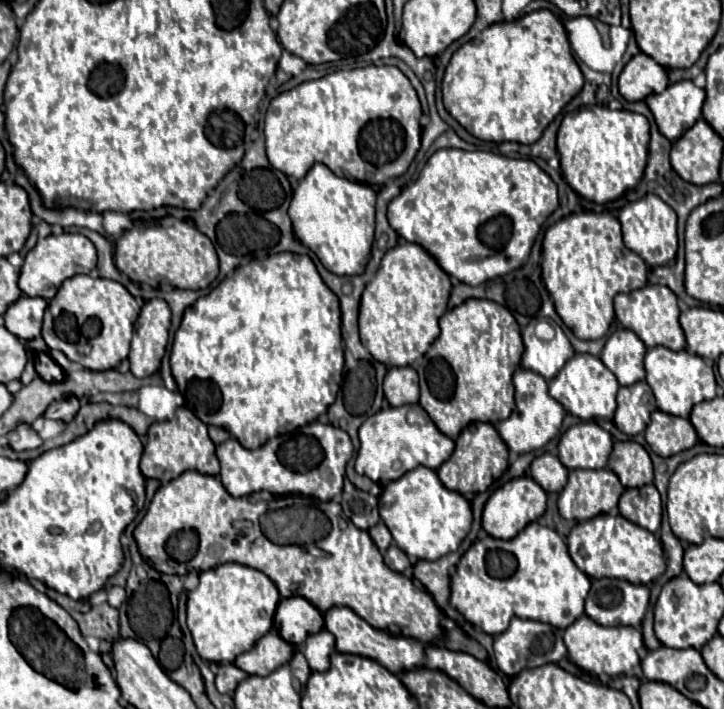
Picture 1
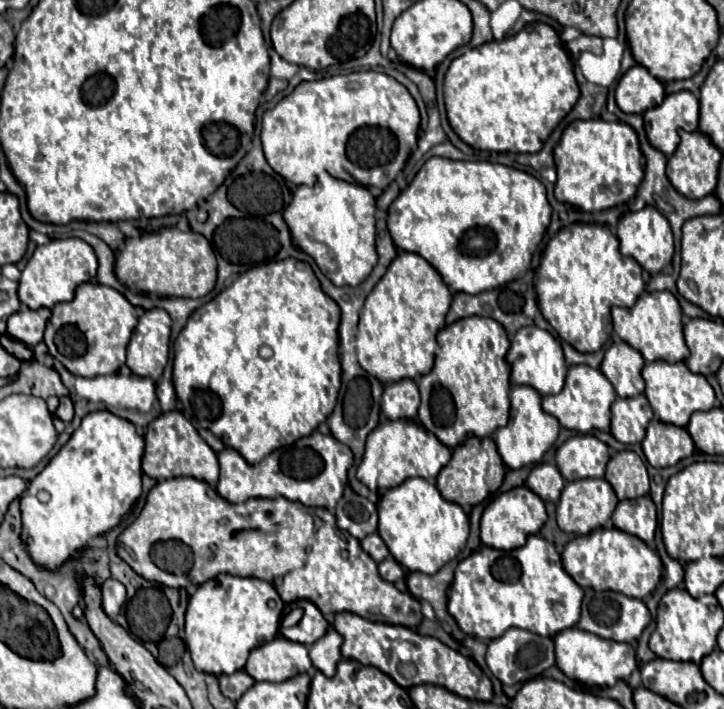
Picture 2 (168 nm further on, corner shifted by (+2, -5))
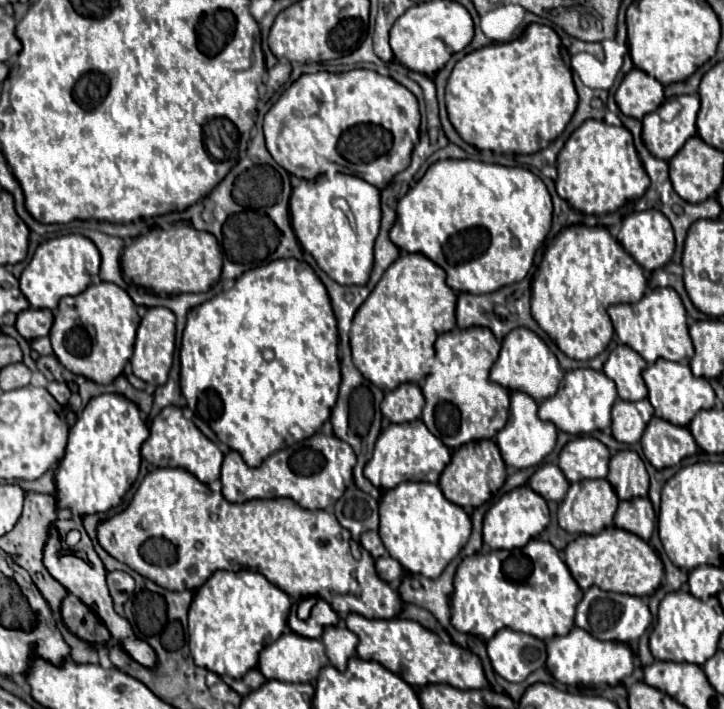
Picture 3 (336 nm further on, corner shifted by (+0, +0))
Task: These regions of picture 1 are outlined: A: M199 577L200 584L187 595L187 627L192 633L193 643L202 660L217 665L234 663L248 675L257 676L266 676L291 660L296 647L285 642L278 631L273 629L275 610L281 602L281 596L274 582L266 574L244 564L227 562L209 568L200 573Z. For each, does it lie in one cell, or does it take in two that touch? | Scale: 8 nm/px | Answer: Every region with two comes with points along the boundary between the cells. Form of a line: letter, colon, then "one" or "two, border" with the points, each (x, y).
A: two, border (273, 629), (264, 633), (248, 650), (240, 653), (233, 660), (234, 662)

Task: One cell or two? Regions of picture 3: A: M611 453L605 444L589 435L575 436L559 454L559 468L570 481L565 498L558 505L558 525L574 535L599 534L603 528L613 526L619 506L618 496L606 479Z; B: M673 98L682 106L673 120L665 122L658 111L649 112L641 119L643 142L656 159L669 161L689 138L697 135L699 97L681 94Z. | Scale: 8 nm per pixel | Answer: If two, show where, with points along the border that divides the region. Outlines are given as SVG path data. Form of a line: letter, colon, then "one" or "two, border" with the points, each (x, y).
A: two, border (605, 479), (603, 477), (587, 478), (570, 483)
B: one

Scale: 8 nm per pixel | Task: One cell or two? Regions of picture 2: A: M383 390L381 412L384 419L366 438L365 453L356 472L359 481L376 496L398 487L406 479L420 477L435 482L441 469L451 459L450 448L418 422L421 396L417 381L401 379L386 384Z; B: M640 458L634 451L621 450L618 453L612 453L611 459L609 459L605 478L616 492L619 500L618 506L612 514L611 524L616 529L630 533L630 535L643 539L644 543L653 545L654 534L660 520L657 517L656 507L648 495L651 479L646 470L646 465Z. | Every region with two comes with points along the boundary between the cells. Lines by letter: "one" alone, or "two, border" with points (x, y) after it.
A: two, border (384, 419), (411, 418), (417, 420)
B: two, border (647, 495), (644, 494), (619, 501)

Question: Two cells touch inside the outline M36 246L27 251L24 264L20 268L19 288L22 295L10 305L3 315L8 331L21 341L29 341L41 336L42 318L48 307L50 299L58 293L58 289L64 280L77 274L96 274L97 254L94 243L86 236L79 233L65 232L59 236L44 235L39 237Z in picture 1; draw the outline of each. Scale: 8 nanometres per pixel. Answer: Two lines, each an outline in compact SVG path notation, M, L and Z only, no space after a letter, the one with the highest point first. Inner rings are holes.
M65 232L59 236L44 235L39 237L36 246L27 251L24 264L20 268L19 288L26 296L54 298L64 280L77 274L96 274L97 254L94 243L79 233Z
M22 293L18 300L5 311L3 325L23 342L37 338L41 336L42 318L48 303L45 298L30 297Z

